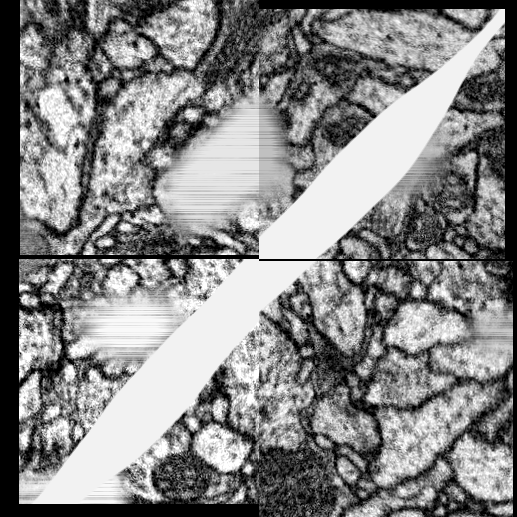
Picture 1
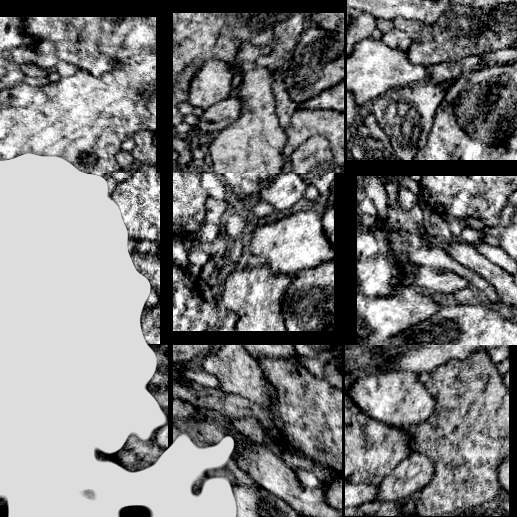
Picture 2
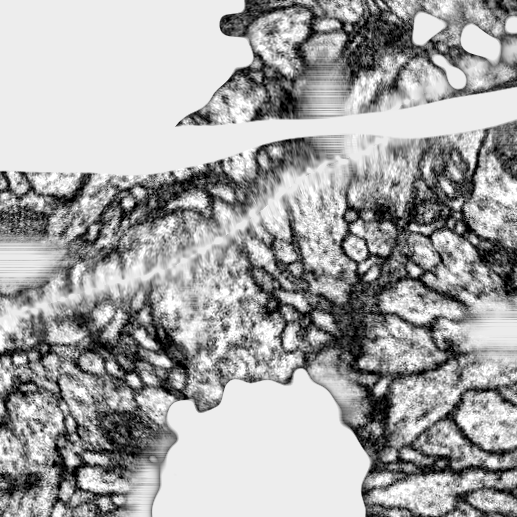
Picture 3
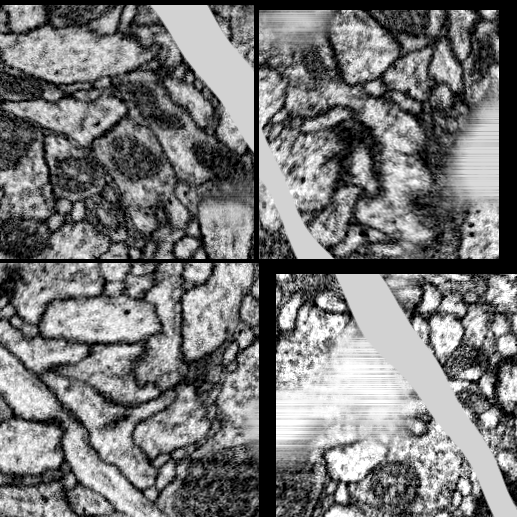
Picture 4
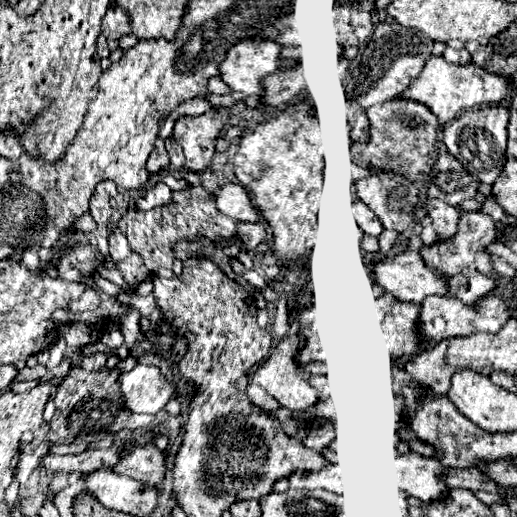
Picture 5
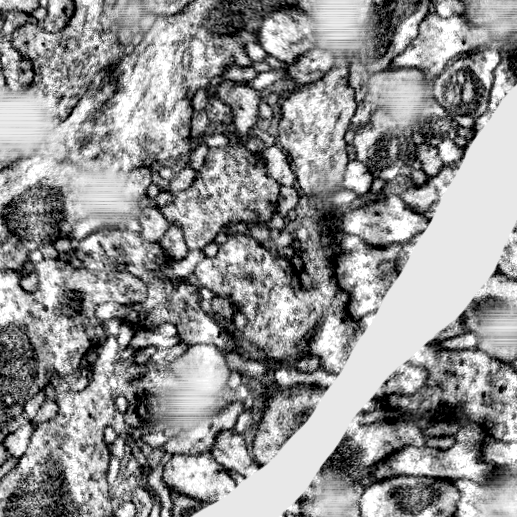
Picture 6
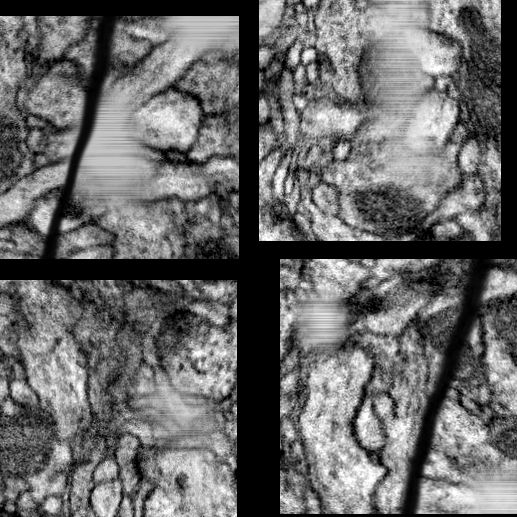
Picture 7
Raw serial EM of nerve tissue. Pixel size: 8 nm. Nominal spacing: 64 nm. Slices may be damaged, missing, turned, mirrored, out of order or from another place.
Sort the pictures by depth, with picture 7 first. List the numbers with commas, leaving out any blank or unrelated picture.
7, 4, 1, 3, 5, 6, 2

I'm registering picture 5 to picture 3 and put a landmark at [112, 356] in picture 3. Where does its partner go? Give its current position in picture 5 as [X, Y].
[119, 344]

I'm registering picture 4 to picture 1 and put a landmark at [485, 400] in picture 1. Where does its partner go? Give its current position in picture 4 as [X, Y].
[36, 380]

